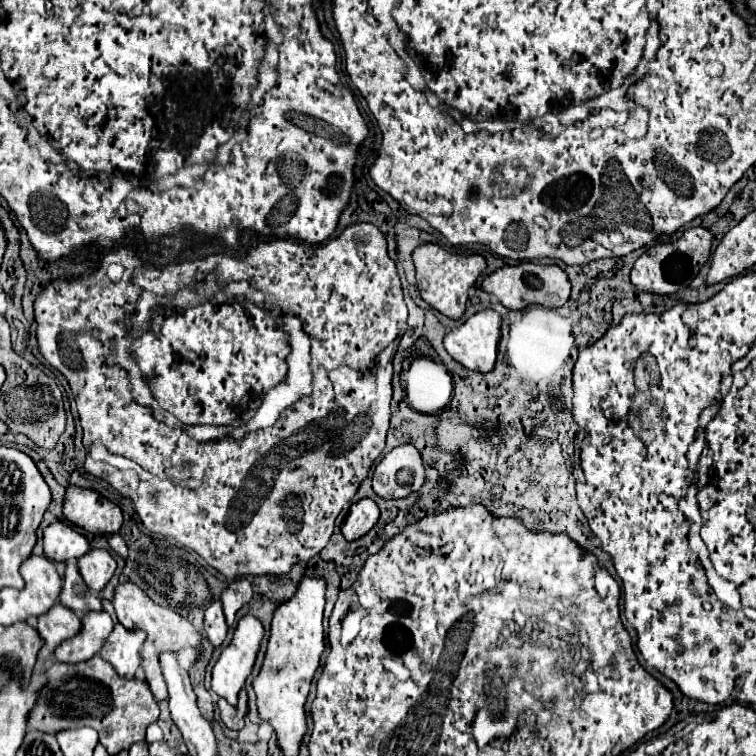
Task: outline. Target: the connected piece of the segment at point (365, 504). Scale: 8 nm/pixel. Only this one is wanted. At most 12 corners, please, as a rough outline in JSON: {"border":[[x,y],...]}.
{"border":[[372,498],[350,506],[340,530],[346,540],[364,536],[380,518]]}

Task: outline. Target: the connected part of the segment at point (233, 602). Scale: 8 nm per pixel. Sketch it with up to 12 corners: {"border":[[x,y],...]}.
{"border":[[236,578],[222,592],[228,626],[252,598],[252,584]]}

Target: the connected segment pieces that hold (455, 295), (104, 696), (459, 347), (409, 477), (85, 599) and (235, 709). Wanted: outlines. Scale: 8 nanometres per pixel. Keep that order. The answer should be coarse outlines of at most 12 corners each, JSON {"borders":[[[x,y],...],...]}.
{"borders":[[[424,242],[412,252],[420,296],[450,318],[486,268],[482,254]],[[98,654],[46,672],[28,726],[90,726],[108,754],[160,714],[146,682]],[[476,312],[444,336],[446,352],[468,370],[490,372],[500,322]],[[414,444],[390,450],[374,468],[378,496],[406,498],[426,480]],[[76,560],[66,562],[60,604],[78,616],[102,610],[84,584]],[[240,690],[236,706],[218,700],[222,722],[230,730],[242,730],[246,690]]]}

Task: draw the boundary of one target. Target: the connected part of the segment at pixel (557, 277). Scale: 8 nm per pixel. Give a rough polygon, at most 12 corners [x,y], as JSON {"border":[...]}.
{"border":[[518,262],[488,274],[482,290],[510,310],[558,308],[570,280],[556,264]]}

